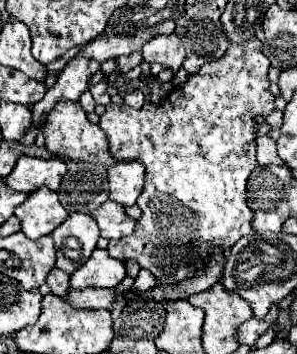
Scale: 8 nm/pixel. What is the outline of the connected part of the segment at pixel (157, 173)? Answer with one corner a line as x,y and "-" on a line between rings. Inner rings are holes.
250,39
242,47
230,45
222,59
204,63
198,73
188,77
186,83
182,83
182,85
172,89
170,101
166,99
160,105
146,103
142,109
132,109
126,103
122,103
122,105
106,105
106,111
100,117
100,129
106,133
106,137
110,141
110,153
114,155
116,161
134,161
136,159
136,161
140,161
146,167
146,187
144,187
142,195
138,197
138,207
142,211
142,217
136,221
136,229
132,231
132,235
116,239
116,241
109,241
108,253
112,257
116,257
120,261
134,259
142,269
150,271
160,285
172,285
172,283
180,283
180,281
186,281
186,279
194,277
196,261
210,257
210,251
214,251
214,247
230,249
238,239
254,235
254,229
250,225
252,211
250,211
250,207
246,203
246,181
250,177
250,171
254,171
254,167
258,165
258,161
256,161
256,127
258,127
258,123
256,123
254,117
260,117
260,115
266,115
266,113
274,111
274,95
268,89
270,87
268,67
270,67
270,61
268,61
266,55
262,55
262,43
258,39

